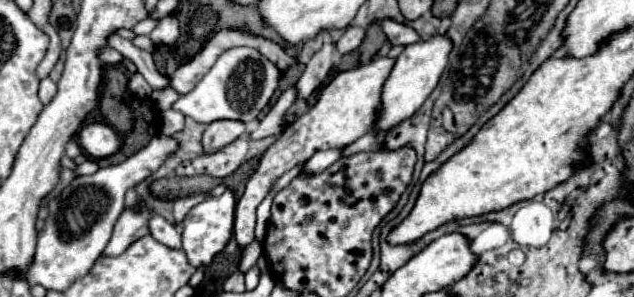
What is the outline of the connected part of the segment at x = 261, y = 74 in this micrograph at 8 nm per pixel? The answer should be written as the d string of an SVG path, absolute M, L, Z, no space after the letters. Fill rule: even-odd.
M232 47L218 57L216 65L204 75L194 91L178 97L172 109L206 125L222 119L238 119L242 123L250 123L268 105L272 93L278 89L280 75L282 73L278 71L276 63L270 63L270 59L266 59L260 51L254 51L254 47Z

